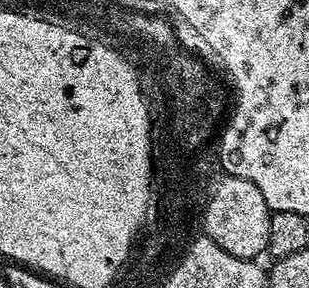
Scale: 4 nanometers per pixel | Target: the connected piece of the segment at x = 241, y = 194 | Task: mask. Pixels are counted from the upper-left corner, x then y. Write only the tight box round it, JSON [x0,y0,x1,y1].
[204,177,271,260]

